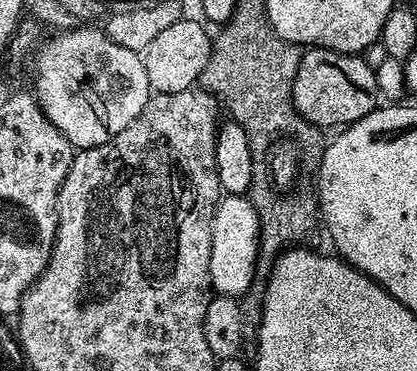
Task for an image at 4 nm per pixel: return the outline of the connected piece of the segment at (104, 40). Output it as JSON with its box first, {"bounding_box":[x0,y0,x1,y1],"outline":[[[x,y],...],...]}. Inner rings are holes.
{"bounding_box":[33,27,153,150],"outline":[[[99,27],[86,29],[64,29],[42,42],[33,54],[35,61],[35,85],[33,92],[39,100],[44,115],[69,139],[76,150],[92,149],[101,143],[109,143],[113,135],[125,131],[145,107],[153,95],[149,75],[145,75],[145,63],[140,54],[113,43],[109,35]]]}

